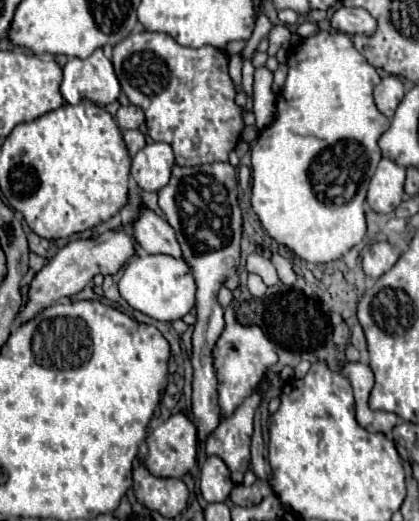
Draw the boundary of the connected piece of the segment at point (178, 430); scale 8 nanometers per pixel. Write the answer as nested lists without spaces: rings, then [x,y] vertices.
[[[182,413],[172,415],[160,427],[148,433],[146,451],[142,453],[142,463],[154,477],[182,477],[196,465],[196,443],[198,437],[192,421]]]

